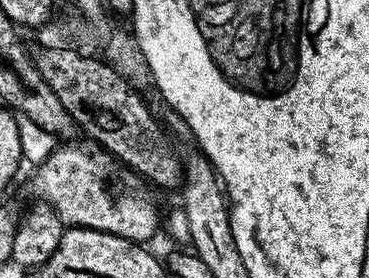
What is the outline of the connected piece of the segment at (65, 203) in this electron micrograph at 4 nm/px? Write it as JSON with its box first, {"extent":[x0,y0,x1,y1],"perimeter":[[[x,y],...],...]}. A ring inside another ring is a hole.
{"extent":[34,144,158,244],"perimeter":[[[58,144],[55,145],[54,151],[48,155],[44,161],[37,163],[36,169],[38,170],[34,174],[34,194],[43,203],[53,206],[54,211],[58,213],[59,218],[67,227],[83,226],[84,228],[92,228],[93,230],[99,230],[100,232],[108,232],[109,234],[115,234],[121,238],[128,239],[129,242],[135,244],[149,243],[149,238],[153,236],[158,230],[158,206],[149,198],[148,195],[142,191],[143,183],[139,181],[137,177],[127,167],[123,166],[117,158],[113,158],[112,155],[106,150],[102,149],[97,144],[90,144],[86,146],[70,146],[74,144]]]}

